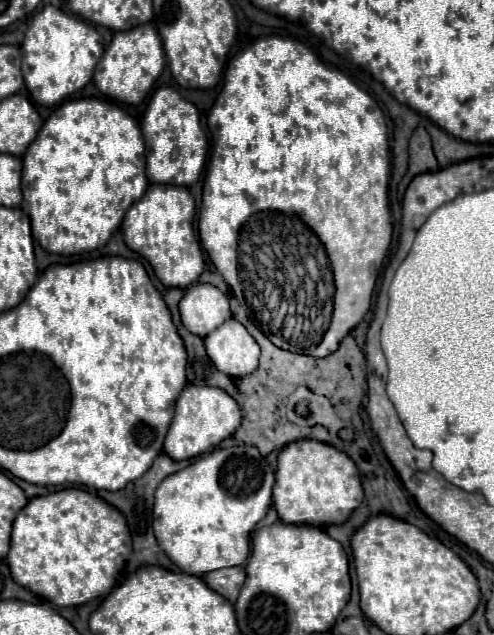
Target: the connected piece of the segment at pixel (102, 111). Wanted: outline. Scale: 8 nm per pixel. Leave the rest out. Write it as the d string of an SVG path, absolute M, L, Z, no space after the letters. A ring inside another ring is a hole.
M79 98L59 104L23 156L21 188L23 208L31 218L33 238L37 238L47 252L71 256L105 246L119 228L127 208L139 200L147 188L145 142L140 125L113 102Z

